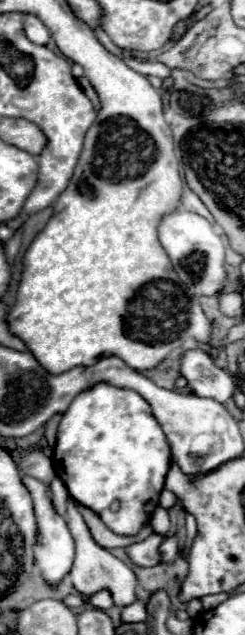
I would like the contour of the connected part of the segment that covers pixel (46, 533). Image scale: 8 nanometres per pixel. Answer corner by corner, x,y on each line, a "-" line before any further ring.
22,477
26,489
30,491
32,495
32,501
34,501
34,515
36,515
36,525
38,525
38,535
36,535
36,543
34,543
34,559
36,559
36,565
40,567
42,571
42,579
56,587
70,571
72,567
72,561
74,561
74,539
66,527
66,521
54,511
52,507
52,497
50,497
50,487
44,485
42,481
34,479
34,477

